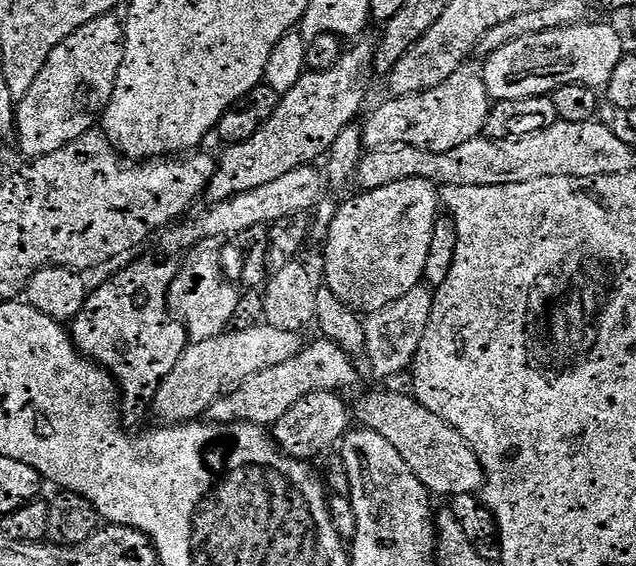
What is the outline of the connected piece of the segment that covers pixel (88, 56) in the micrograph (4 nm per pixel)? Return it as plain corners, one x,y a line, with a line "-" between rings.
101,23
85,24
80,30
76,30
67,40
55,46
50,53
49,60
38,71
38,77
32,81
25,93
30,95
30,100
24,96
26,108
16,108
18,118
18,136
22,139
22,148
27,152
27,157
37,158
47,156
56,150
66,148
68,145
81,141
82,136
98,120
98,115
103,115
104,109
110,102
110,96
114,93
114,80
118,76
118,64
106,64
110,56
101,48
106,40
106,32

